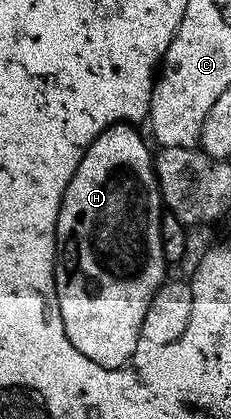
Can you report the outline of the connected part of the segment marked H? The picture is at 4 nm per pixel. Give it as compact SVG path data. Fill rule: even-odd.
M128 123L111 125L82 155L82 163L78 163L78 171L70 179L70 183L64 192L64 198L58 211L58 223L56 224L56 294L58 295L58 307L62 311L62 327L66 327L66 335L86 359L98 363L98 367L107 369L123 369L129 364L134 351L142 343L140 332L142 331L142 319L146 319L146 307L150 307L150 299L158 291L158 287L164 284L166 274L166 262L162 255L162 231L160 230L160 215L162 212L162 198L160 196L160 184L156 182L156 170L154 168L153 150L148 150L146 142L140 138L139 128Z

